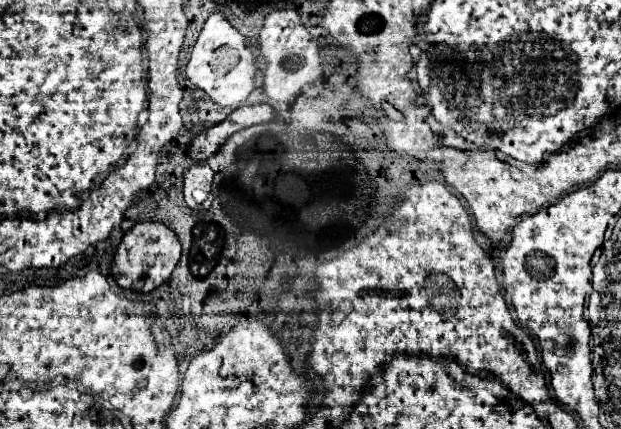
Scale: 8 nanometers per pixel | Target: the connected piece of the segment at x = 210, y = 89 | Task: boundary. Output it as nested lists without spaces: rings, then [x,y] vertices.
[[[212,13],[206,21],[186,65],[186,77],[220,107],[238,107],[254,91],[256,61],[244,35],[240,35],[220,13]]]

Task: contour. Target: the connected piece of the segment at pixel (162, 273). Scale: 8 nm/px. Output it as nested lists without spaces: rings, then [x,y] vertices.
[[[138,223],[122,237],[114,255],[112,275],[122,289],[150,293],[172,275],[176,263],[180,261],[180,251],[178,237],[164,223]]]

